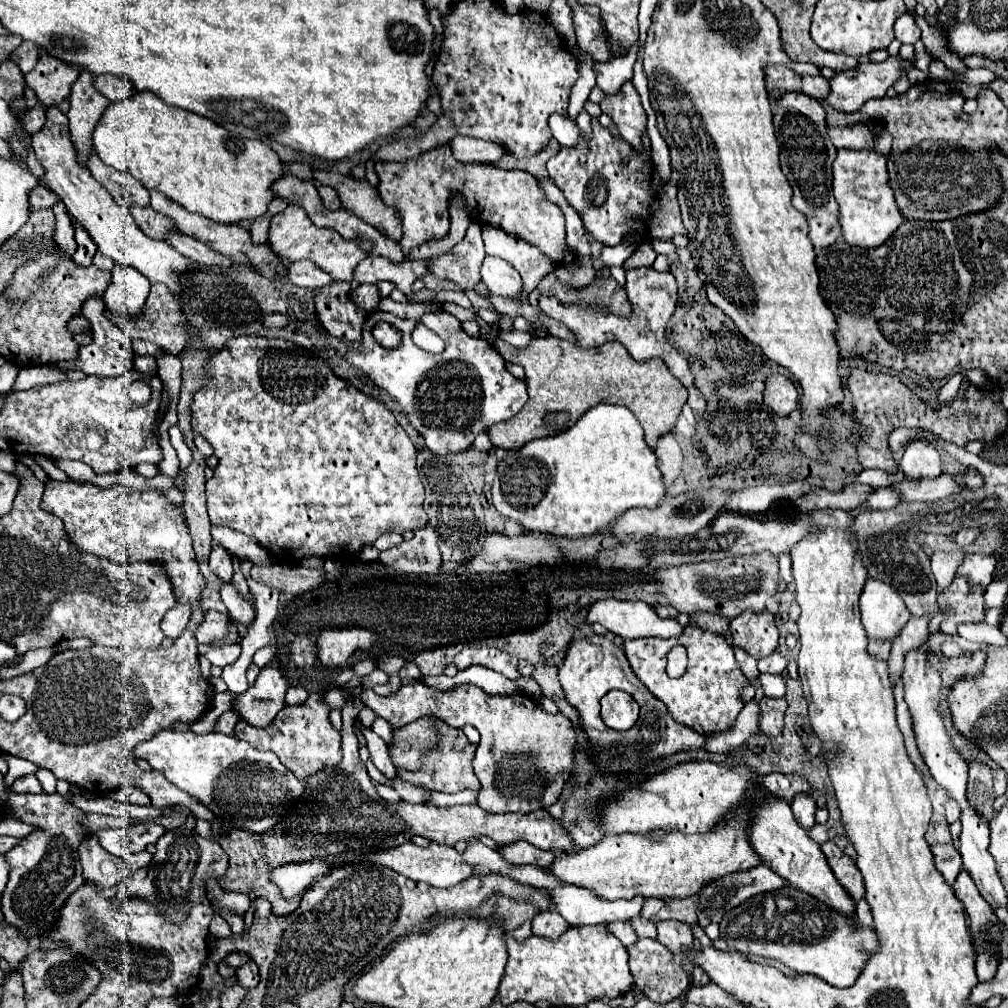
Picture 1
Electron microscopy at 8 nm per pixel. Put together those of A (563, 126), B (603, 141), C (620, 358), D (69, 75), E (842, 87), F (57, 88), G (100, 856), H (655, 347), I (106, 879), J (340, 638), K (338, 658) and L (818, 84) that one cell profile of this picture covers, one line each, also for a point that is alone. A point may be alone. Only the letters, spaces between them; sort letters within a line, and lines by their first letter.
A
B
C
D F
E
G I
H
J K
L

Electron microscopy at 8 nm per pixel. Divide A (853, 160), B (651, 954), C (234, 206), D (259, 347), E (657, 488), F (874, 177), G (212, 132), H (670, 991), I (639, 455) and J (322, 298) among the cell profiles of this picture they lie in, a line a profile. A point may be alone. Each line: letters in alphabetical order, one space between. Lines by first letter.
A F
B H
C G
D
E I
J

